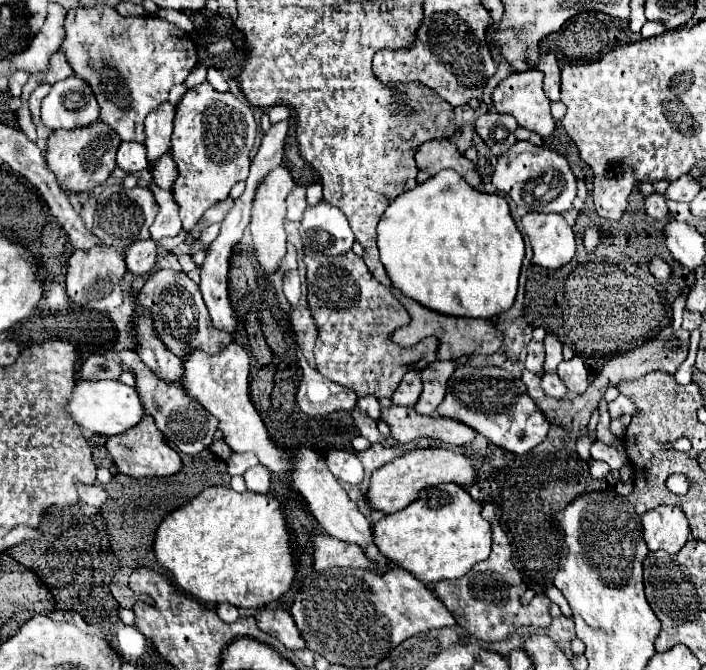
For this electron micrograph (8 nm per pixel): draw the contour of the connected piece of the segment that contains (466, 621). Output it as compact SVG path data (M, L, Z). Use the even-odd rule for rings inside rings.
M480 501L482 505L482 517L486 517L492 523L492 553L482 563L476 563L462 579L452 581L438 581L434 585L436 597L446 605L446 609L456 617L458 625L462 625L470 635L474 635L480 641L486 643L498 643L508 639L512 633L516 633L520 627L526 629L544 629L550 625L550 599L540 593L532 597L528 605L522 603L522 597L526 593L526 583L522 579L522 573L514 569L512 555L510 555L510 543L506 533L502 531L498 517L494 513L494 505L490 501Z

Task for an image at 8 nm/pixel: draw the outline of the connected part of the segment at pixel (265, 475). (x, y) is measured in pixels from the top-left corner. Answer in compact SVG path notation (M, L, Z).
M254 465L254 467L250 467L250 469L244 473L244 479L246 479L246 485L248 485L250 491L268 493L268 487L270 487L270 471L268 471L264 465Z

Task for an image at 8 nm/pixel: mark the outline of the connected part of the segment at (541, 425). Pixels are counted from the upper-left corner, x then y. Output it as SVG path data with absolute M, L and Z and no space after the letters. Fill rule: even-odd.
M458 365L448 383L448 393L438 407L438 415L470 425L488 441L512 453L526 453L528 449L542 443L550 431L548 417L528 395L528 387L524 385L524 381L500 367Z

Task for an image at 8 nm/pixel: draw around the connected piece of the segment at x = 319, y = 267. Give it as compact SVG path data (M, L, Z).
M306 249L306 257L304 263L308 267L308 307L316 319L318 325L318 339L316 339L316 347L314 347L314 355L316 355L316 369L330 381L350 387L352 391L356 391L358 397L392 397L394 389L398 387L398 383L402 381L404 373L408 373L410 369L414 371L422 371L426 365L430 365L434 361L436 355L436 339L434 337L426 337L422 339L418 345L412 345L410 349L402 349L402 345L394 345L394 341L390 341L392 333L406 325L410 321L406 309L398 303L398 299L394 299L394 295L382 285L378 283L372 273L368 271L366 263L362 261L362 257L354 255L354 251L340 255L340 257L324 257L314 253L312 249Z

